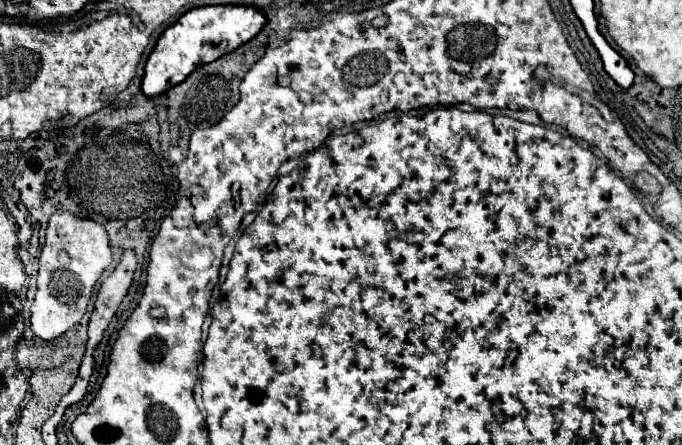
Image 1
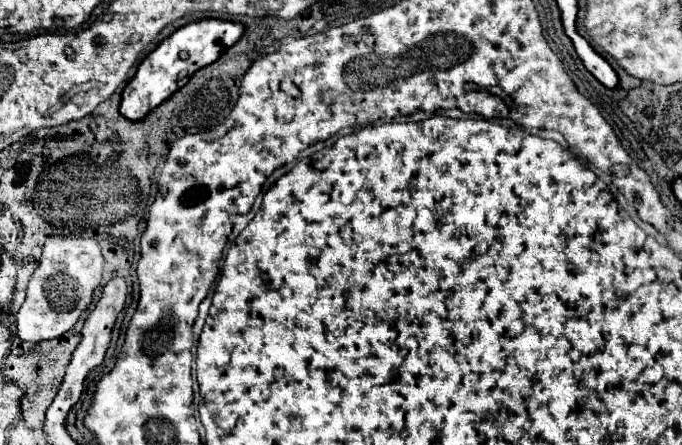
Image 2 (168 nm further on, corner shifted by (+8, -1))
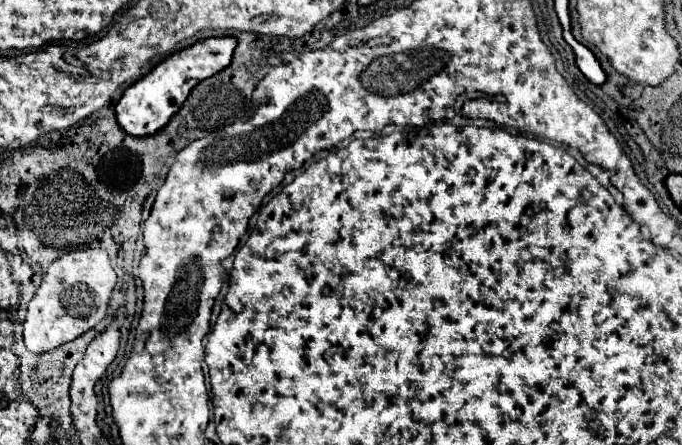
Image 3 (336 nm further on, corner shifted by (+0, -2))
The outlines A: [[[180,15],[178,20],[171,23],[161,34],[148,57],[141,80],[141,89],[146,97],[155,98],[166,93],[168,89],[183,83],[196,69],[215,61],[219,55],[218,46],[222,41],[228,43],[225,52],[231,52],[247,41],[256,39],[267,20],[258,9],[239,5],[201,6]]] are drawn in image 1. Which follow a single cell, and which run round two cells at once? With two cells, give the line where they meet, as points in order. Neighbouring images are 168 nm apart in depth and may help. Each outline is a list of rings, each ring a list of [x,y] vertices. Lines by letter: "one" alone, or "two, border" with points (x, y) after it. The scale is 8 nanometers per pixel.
A: one

